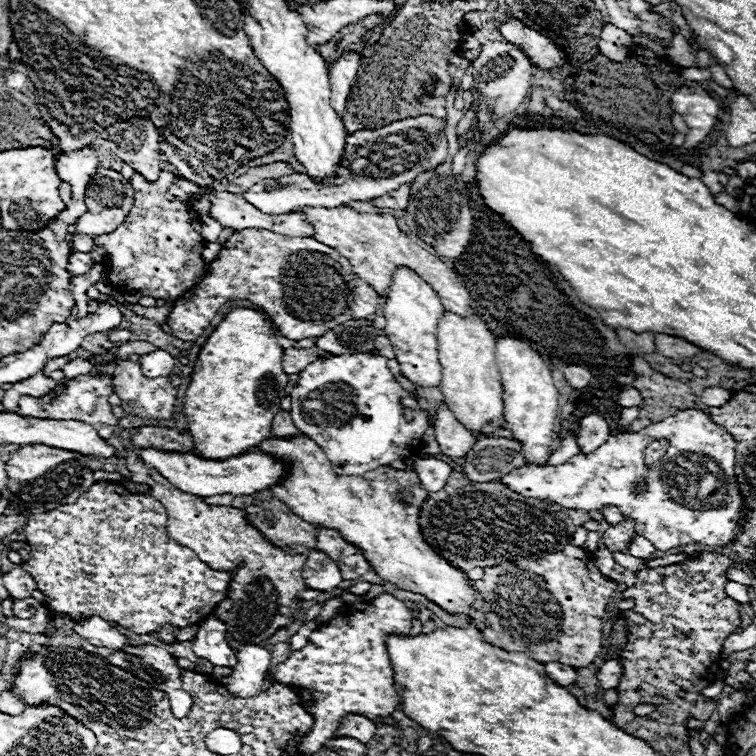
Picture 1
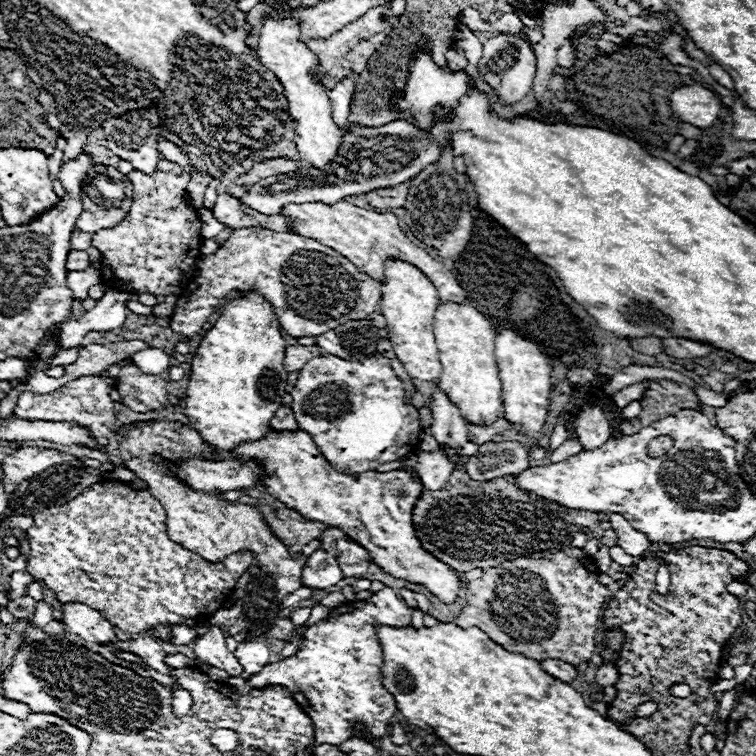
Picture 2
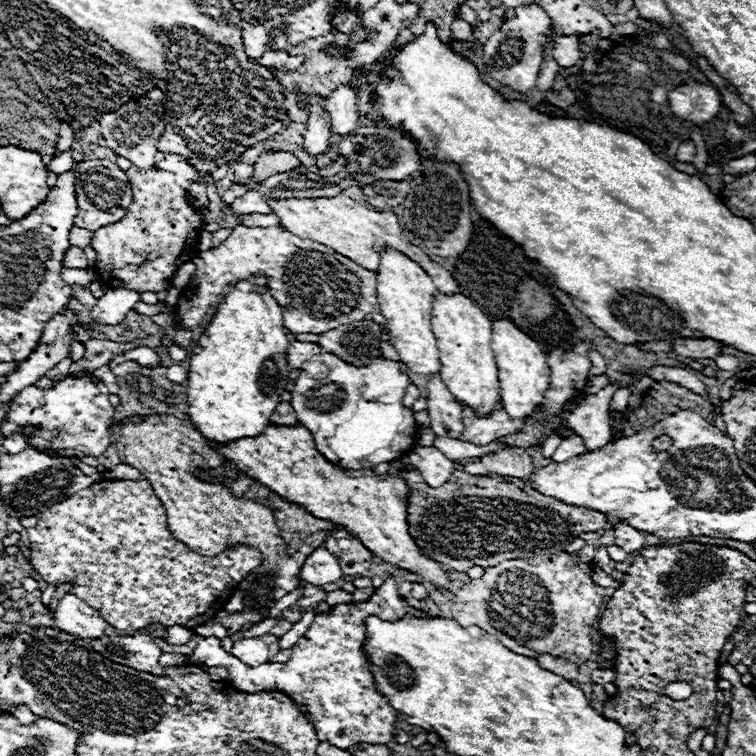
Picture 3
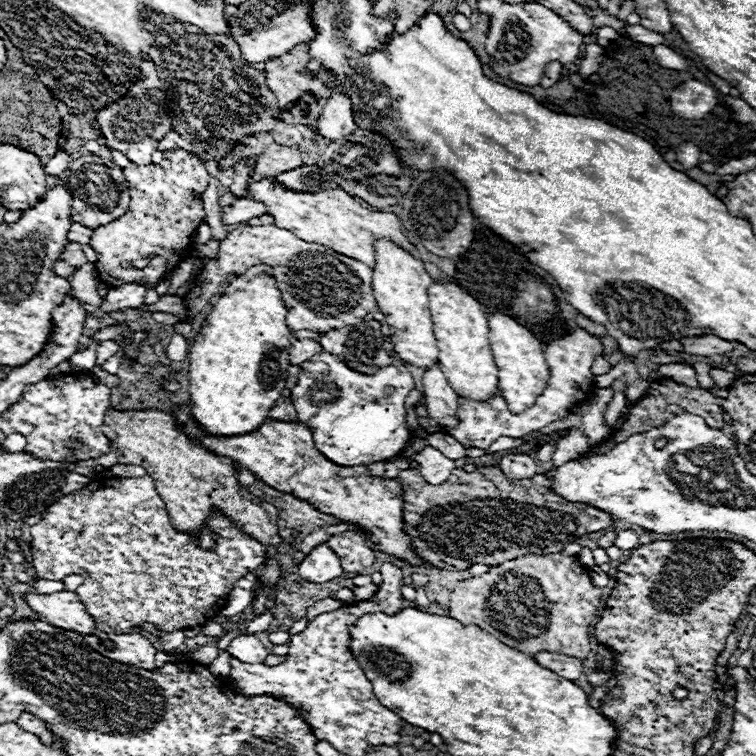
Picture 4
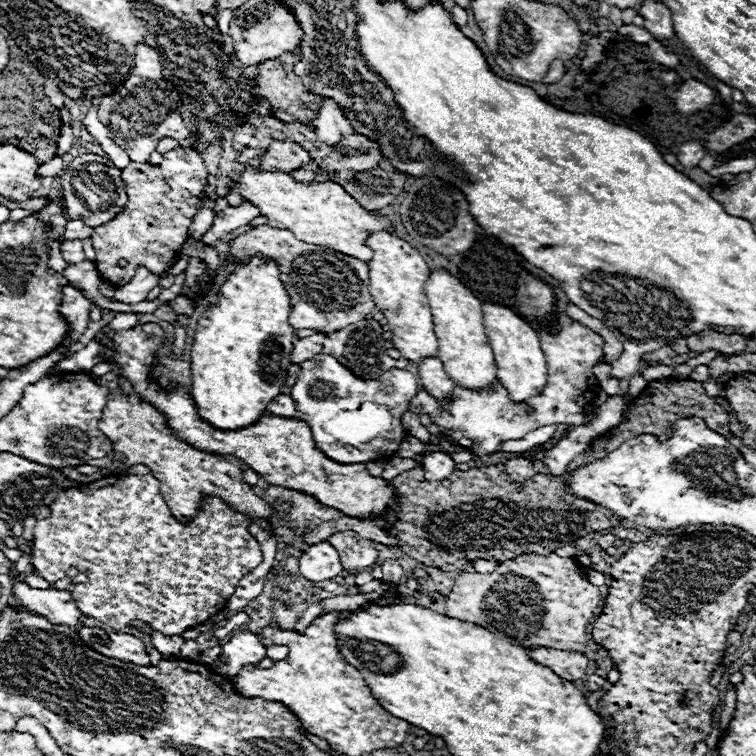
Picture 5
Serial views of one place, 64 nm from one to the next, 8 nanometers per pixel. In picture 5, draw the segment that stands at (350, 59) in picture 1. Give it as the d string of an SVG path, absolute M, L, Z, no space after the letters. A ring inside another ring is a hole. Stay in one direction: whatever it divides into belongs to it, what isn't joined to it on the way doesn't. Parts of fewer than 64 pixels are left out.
M332 100L324 102L324 106L318 110L318 116L312 124L318 140L328 146L336 146L336 142L354 134L350 122Z

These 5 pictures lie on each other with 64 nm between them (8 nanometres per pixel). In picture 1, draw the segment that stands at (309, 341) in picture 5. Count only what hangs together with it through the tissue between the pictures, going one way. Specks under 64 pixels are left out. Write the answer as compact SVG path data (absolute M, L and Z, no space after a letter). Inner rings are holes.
M316 346L314 348L286 348L284 350L284 360L282 360L284 372L286 374L298 374L310 362L314 362L320 356L322 356L322 350L316 348Z

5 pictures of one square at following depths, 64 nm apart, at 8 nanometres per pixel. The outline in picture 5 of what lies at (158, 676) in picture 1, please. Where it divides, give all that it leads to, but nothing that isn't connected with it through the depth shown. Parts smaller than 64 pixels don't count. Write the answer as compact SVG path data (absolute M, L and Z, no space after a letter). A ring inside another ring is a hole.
M82 626L78 634L86 646L90 646L92 650L108 658L120 658L122 662L134 662L140 666L150 664L148 654L144 652L146 646L142 644L142 640L130 634L118 634L114 630L106 632L102 628L88 628L88 626Z

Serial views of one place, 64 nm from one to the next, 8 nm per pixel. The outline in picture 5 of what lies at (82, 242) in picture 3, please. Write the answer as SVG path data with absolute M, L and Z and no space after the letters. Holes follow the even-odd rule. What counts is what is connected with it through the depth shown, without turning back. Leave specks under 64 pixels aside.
M68 220L66 222L66 230L64 230L64 238L66 240L84 240L84 238L90 238L92 232L94 230L90 226L84 226L84 222Z

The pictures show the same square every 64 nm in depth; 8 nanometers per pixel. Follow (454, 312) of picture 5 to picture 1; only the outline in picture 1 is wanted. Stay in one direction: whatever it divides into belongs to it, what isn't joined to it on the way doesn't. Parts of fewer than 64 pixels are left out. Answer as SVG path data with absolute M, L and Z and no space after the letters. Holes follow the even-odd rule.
M444 310L436 328L436 338L440 364L444 368L442 382L438 386L444 394L444 402L470 432L482 432L486 436L494 434L498 428L502 428L500 420L504 412L500 372L494 360L494 334L478 314L458 316Z

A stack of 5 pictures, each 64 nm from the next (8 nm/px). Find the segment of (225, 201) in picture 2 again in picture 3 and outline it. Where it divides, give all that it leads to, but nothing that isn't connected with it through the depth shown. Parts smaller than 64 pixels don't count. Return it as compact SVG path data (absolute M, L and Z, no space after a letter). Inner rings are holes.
M250 214L250 216L238 218L238 222L244 226L278 226L280 224L276 214Z

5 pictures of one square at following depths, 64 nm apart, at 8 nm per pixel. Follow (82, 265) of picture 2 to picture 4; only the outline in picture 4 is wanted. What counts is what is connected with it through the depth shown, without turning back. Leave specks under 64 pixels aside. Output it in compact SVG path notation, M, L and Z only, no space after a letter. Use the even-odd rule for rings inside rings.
M68 242L66 246L64 246L64 252L60 254L60 258L66 262L66 264L70 264L70 266L82 266L82 264L86 264L86 256L84 256L84 252L82 252L82 246L80 244L76 244L76 242Z

